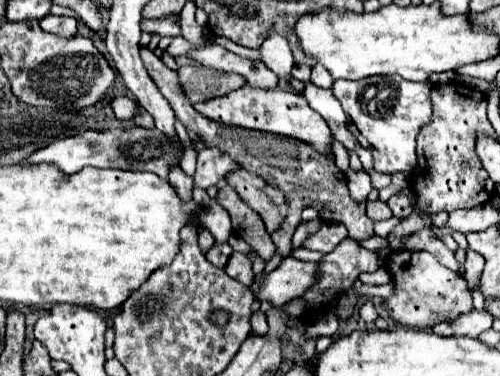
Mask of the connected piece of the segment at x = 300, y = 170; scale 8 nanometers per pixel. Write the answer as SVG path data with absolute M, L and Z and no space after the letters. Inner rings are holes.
M141 46L139 50L141 50L141 60L143 60L149 76L153 78L153 82L157 84L161 94L169 100L169 104L175 110L175 116L179 118L179 122L191 134L195 134L207 148L219 148L221 152L229 154L241 168L245 168L249 172L257 172L267 184L271 184L273 188L277 188L285 194L285 202L287 202L287 208L289 208L287 218L283 220L281 228L271 234L271 240L277 246L277 252L281 256L289 256L289 252L291 252L291 236L293 236L293 232L295 232L295 228L301 220L301 210L305 206L317 208L321 220L325 220L325 222L343 224L349 230L349 236L357 242L363 242L363 240L373 236L373 220L365 212L367 202L355 202L349 196L345 174L335 166L331 152L321 154L311 144L305 144L301 140L293 140L293 138L279 136L279 134L247 130L247 128L235 128L235 126L213 122L213 120L197 114L193 110L191 102L187 100L187 96L181 92L177 72L169 70L163 64L163 60L159 56L155 56L153 50L149 50L145 46Z

